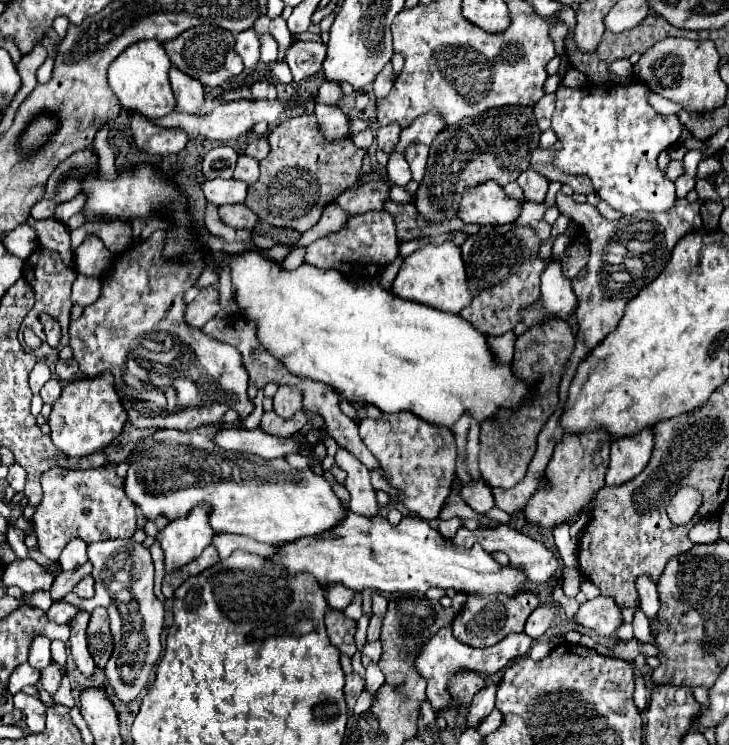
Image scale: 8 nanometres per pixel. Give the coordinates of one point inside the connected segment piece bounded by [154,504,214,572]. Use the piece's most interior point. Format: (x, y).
(182, 541)

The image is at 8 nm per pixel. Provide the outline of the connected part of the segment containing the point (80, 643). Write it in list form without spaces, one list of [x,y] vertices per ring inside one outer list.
[[[86,610],[78,612],[78,616],[74,616],[74,620],[70,622],[70,650],[72,650],[72,658],[78,666],[78,670],[84,674],[84,676],[92,676],[94,672],[94,660],[88,652],[88,646],[86,646],[86,626],[88,626],[88,620],[90,620],[90,614]]]

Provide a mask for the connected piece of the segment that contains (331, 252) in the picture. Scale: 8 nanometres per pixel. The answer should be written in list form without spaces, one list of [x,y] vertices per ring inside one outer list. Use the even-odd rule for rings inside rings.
[[[386,210],[364,212],[350,216],[340,232],[318,238],[306,248],[306,262],[318,268],[342,270],[348,276],[376,276],[380,266],[388,266],[398,256],[398,238],[394,228],[394,218]]]

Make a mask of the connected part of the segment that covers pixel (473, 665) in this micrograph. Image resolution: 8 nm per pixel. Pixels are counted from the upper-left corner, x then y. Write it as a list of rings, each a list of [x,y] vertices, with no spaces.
[[[448,626],[448,628],[442,628],[436,636],[432,636],[428,640],[424,650],[418,654],[418,662],[414,662],[414,664],[416,664],[416,670],[426,678],[427,700],[432,702],[434,710],[438,712],[438,710],[442,710],[442,708],[446,708],[450,704],[450,694],[446,690],[446,682],[454,672],[458,672],[458,670],[474,670],[474,672],[482,674],[484,678],[488,678],[488,676],[496,674],[498,670],[502,670],[504,666],[508,666],[512,660],[526,656],[530,646],[532,646],[532,638],[526,636],[524,632],[520,632],[520,634],[506,636],[504,640],[500,640],[498,644],[494,644],[490,648],[470,648],[470,646],[458,642],[452,636],[452,628]]]

